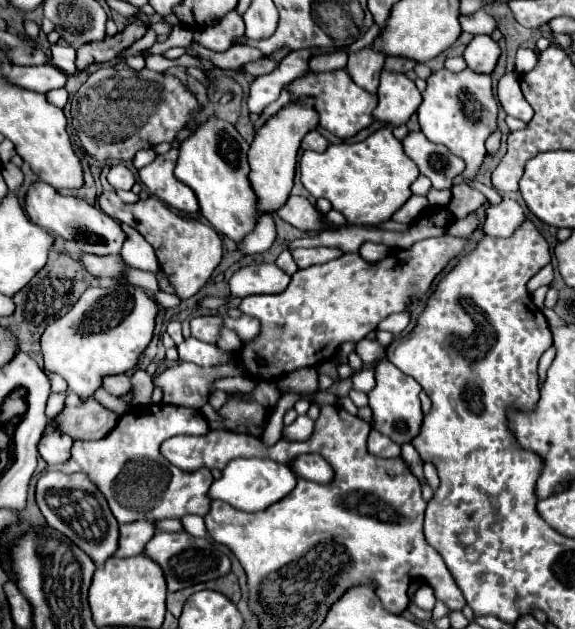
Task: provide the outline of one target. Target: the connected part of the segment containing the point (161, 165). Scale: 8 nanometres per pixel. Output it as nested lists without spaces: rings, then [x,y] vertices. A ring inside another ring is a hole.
[[[172,147],[166,155],[158,155],[150,165],[140,169],[140,181],[148,187],[152,195],[156,195],[166,205],[178,211],[196,213],[198,199],[194,191],[188,185],[176,181],[176,177],[172,175],[172,167],[176,165],[176,159],[178,159],[176,147]]]

